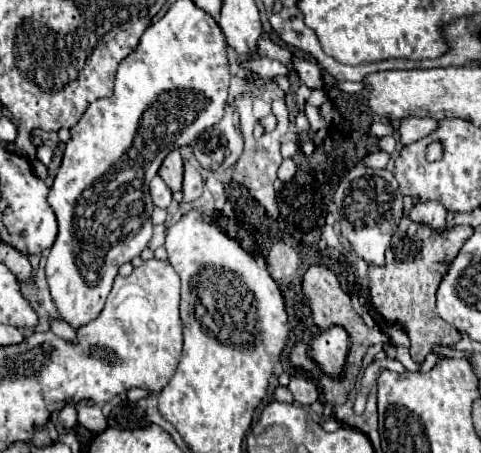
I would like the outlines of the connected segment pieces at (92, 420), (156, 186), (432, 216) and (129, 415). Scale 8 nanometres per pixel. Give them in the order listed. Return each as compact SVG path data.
M79 405L77 409L77 421L89 431L103 431L105 429L105 417L97 405Z
M155 177L151 181L151 199L155 203L155 207L167 209L171 203L171 189L165 185L165 181L161 177Z
M419 201L409 211L409 217L419 223L427 223L433 229L445 229L447 209L439 201Z
M123 401L117 407L113 407L107 423L109 423L109 427L131 429L131 431L151 425L151 421L147 419L145 411L141 407L137 407L135 403L131 403L131 401Z

